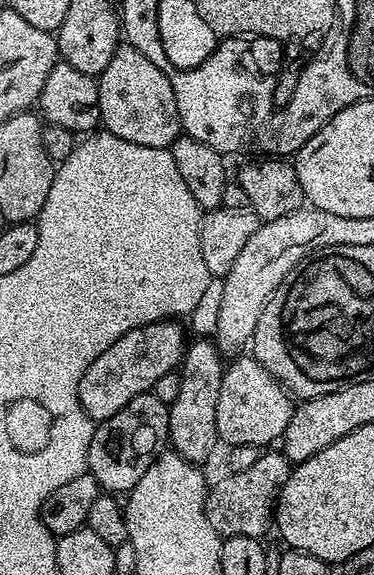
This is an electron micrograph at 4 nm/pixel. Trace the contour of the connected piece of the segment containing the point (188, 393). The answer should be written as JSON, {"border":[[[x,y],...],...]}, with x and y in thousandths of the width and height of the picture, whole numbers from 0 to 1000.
{"border":[[[572,590],[521,591],[497,600],[476,642],[484,657],[484,685],[473,699],[452,704],[452,772],[484,797],[513,803],[553,800],[588,770],[580,755],[580,692],[591,687],[591,657],[602,638],[599,621],[575,603]]]}

